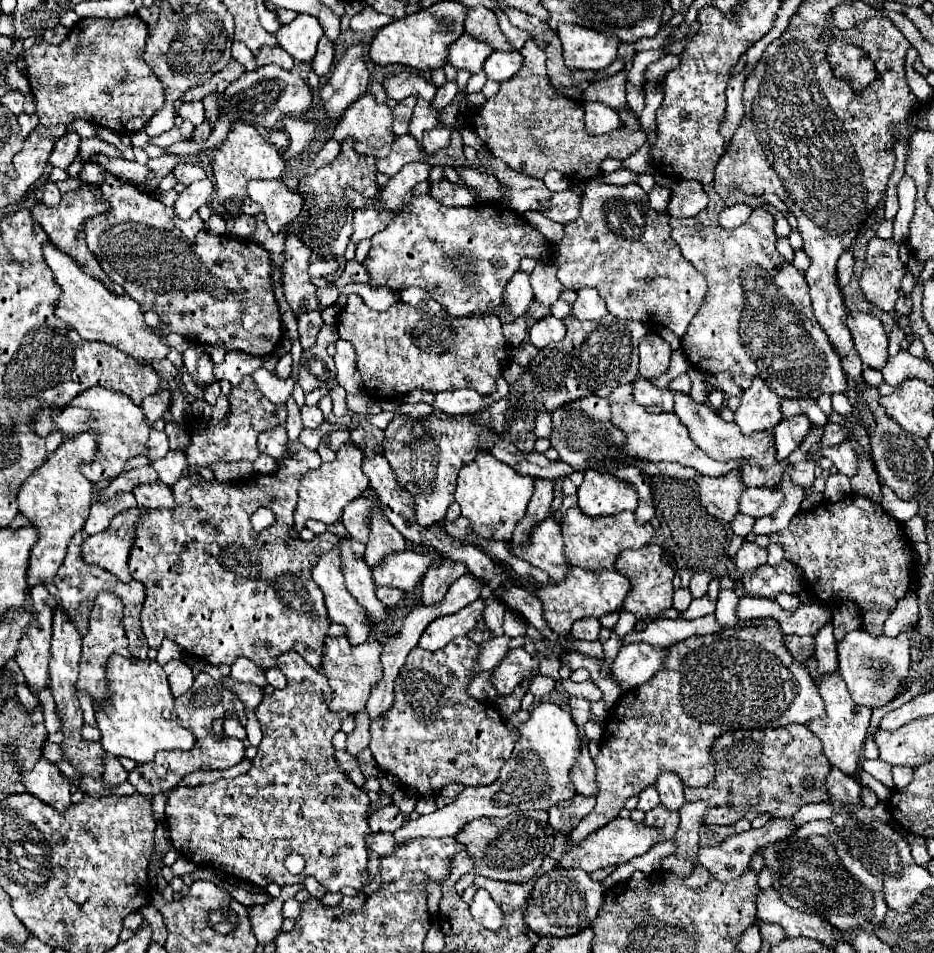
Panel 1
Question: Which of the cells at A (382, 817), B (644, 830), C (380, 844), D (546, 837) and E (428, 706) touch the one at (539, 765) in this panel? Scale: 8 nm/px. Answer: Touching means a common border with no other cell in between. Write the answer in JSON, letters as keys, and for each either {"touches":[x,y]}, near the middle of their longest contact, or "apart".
{"A":{"touches":[399,828]},"B":"apart","C":{"touches":[394,839]},"D":{"touches":[499,817]},"E":{"touches":[500,767]}}

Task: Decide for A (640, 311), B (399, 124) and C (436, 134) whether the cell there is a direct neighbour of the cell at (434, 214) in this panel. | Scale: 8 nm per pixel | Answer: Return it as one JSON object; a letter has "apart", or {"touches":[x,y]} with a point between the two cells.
{"A":{"touches":[553,253]},"B":"apart","C":"apart"}

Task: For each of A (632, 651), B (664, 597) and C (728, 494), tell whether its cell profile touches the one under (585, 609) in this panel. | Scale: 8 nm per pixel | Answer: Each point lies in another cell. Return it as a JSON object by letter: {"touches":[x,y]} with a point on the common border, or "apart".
{"A":"apart","B":{"touches":[629,583]},"C":"apart"}

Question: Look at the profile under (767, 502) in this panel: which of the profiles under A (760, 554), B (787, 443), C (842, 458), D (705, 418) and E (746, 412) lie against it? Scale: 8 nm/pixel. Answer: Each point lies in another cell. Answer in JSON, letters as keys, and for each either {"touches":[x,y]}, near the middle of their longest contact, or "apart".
{"A":"apart","B":"apart","C":"apart","D":{"touches":[759,486]},"E":"apart"}

